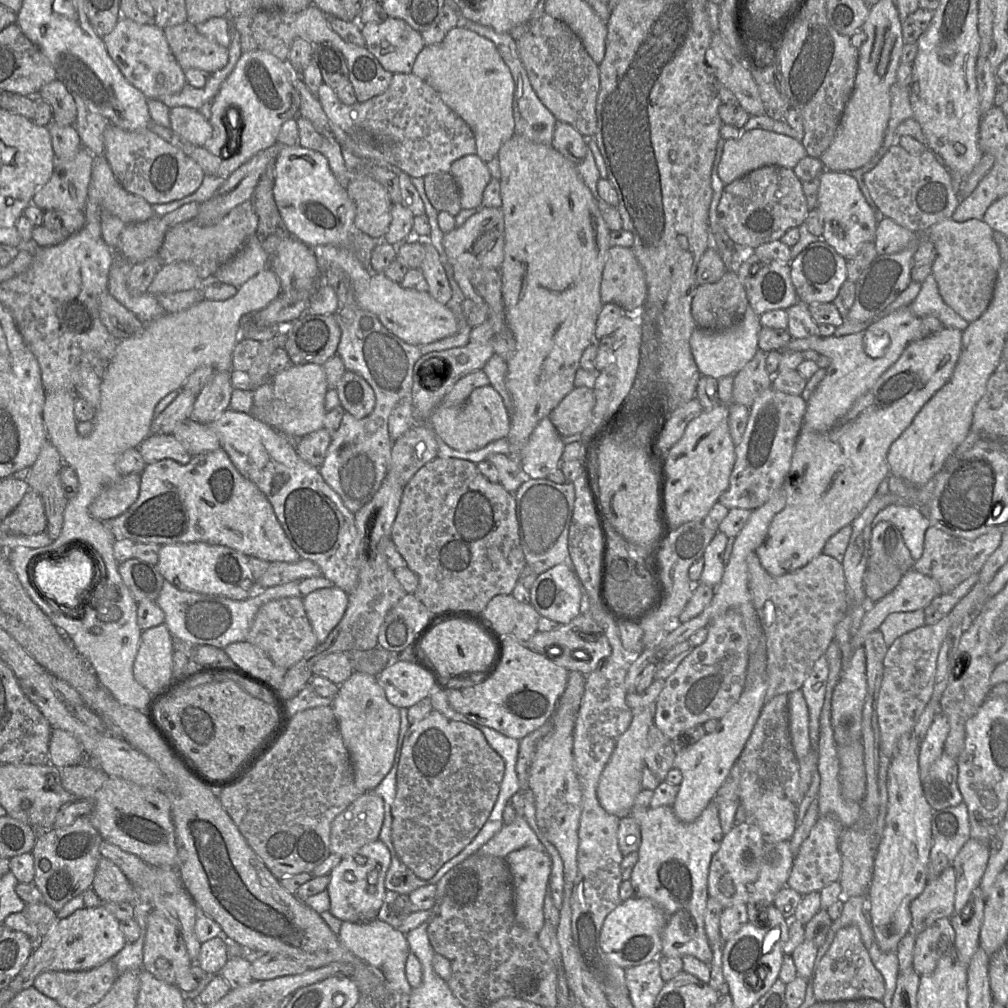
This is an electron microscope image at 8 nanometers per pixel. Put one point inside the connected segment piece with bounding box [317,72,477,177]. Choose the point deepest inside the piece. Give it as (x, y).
(409, 126)

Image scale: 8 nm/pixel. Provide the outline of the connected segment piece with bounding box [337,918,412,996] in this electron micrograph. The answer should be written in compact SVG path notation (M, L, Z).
M376 918L363 923L343 921L337 936L346 949L379 971L387 986L397 996L412 991L405 974L405 964L410 948L406 935L401 931Z

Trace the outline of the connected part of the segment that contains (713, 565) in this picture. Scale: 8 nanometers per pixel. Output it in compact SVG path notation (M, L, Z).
M717 531L713 540L707 546L703 558L704 568L699 583L716 588L721 582L725 565L723 554L726 548L728 537L721 531Z

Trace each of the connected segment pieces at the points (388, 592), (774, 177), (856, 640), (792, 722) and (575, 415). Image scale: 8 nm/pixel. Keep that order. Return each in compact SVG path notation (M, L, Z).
M388 472L376 494L355 515L355 524L359 534L358 582L349 594L349 603L344 616L322 643L307 652L304 657L287 670L280 689L283 700L296 696L310 682L315 663L334 652L370 650L378 646L378 635L388 612L405 596L402 585L394 570L388 565L383 549L391 538L392 526L398 513L404 487L395 476Z
M767 165L725 185L717 207L718 218L731 240L743 250L779 240L789 229L799 227L809 213L802 182L793 169Z
M915 568L908 570L892 592L876 602L868 602L860 627L851 637L852 647L863 646L867 635L879 629L890 613L924 609L940 593L940 585L933 577Z
M801 689L788 694L789 725L796 758L804 758L811 750L809 710Z
M587 387L574 388L551 411L549 418L561 437L581 435L590 424L594 406L593 389Z

